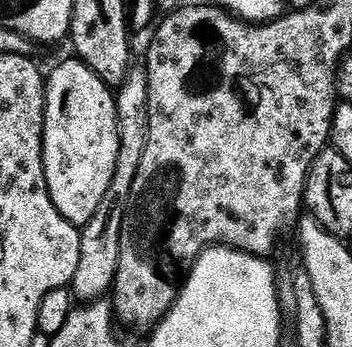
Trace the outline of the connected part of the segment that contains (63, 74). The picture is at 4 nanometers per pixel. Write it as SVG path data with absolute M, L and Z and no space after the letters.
M78 60L63 62L45 82L47 107L43 113L43 167L49 196L74 226L87 226L101 208L119 151L119 121L112 87L99 79L87 65Z

